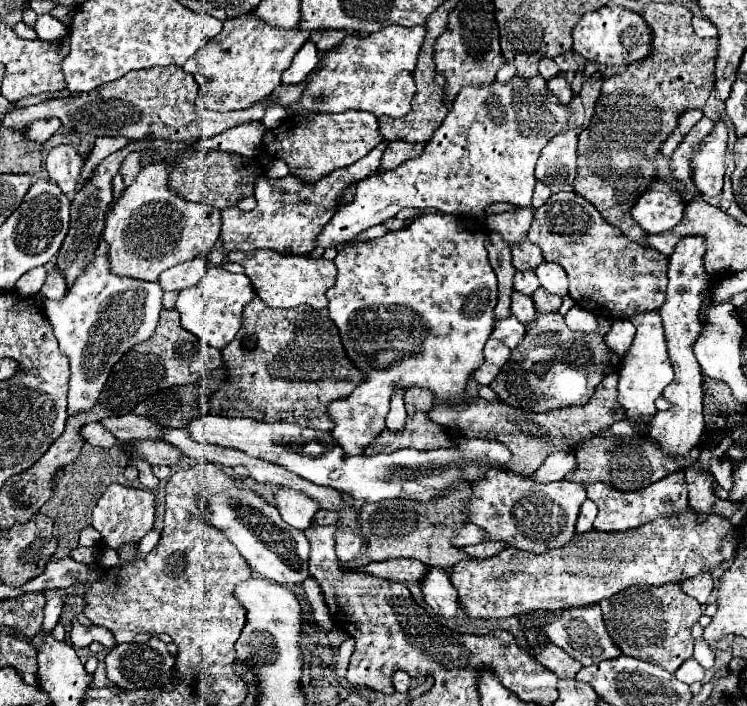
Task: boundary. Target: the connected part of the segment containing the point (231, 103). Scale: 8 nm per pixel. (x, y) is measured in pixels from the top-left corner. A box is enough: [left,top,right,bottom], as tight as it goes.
[186,14,310,110]

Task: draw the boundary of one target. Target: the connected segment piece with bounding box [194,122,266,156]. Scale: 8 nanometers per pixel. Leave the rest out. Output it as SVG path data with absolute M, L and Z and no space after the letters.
M262 122L240 124L234 130L226 130L218 136L196 142L194 148L200 152L222 150L222 152L236 152L240 156L256 156L264 132L266 132L266 126Z

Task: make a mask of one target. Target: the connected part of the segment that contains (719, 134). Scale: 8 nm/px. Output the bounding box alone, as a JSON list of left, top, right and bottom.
[692,122,728,196]

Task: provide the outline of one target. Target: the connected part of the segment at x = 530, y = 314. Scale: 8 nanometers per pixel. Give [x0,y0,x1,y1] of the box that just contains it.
[512,292,536,326]

